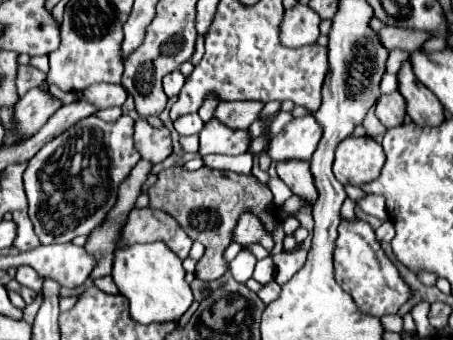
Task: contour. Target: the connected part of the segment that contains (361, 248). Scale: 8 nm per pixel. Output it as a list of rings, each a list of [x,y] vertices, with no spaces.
[[[342,219],[332,257],[336,283],[340,283],[340,287],[352,295],[362,313],[376,317],[396,313],[402,307],[402,303],[406,303],[412,297],[412,289],[400,277],[398,267],[386,257],[380,243],[376,241],[374,229],[366,221],[348,223]]]

